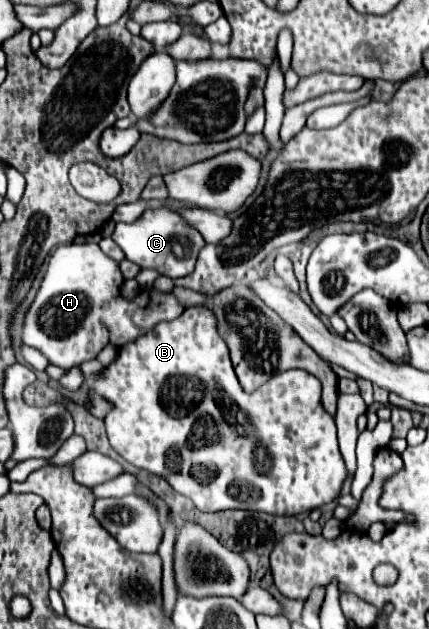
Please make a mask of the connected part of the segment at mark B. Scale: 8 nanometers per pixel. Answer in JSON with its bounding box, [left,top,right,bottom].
[90,305,346,515]

